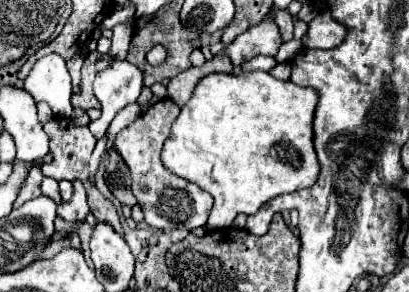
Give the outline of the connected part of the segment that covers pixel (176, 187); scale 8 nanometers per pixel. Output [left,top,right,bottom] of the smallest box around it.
[115,98,213,230]

